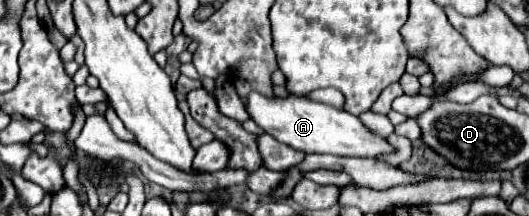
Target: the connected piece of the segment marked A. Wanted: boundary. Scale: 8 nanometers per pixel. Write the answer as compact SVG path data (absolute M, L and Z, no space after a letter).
M250 92L246 102L246 112L250 118L272 138L278 142L292 146L304 154L334 154L334 156L360 156L360 158L376 158L386 152L394 152L394 148L380 136L372 134L358 116L334 108L330 104L322 104L316 100L308 100L306 96L290 94L286 98L280 96L264 96L258 92Z

